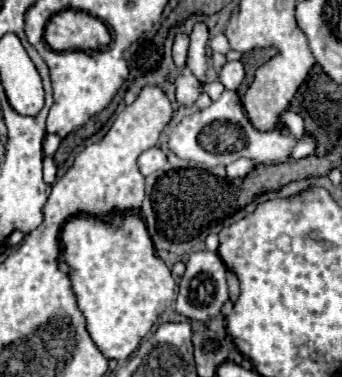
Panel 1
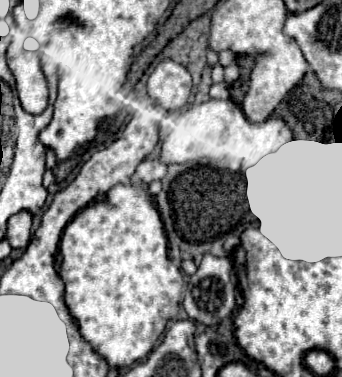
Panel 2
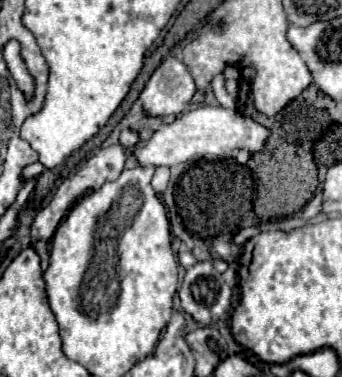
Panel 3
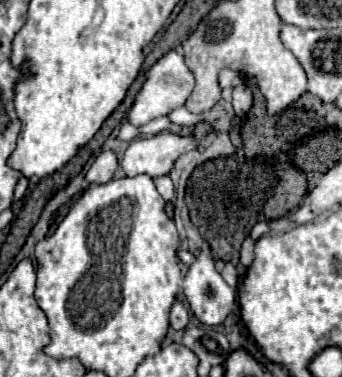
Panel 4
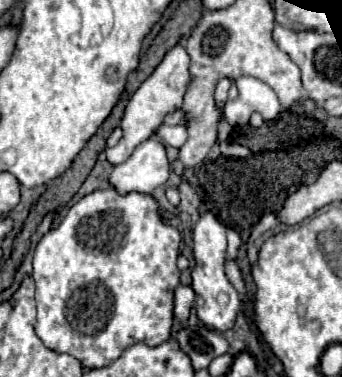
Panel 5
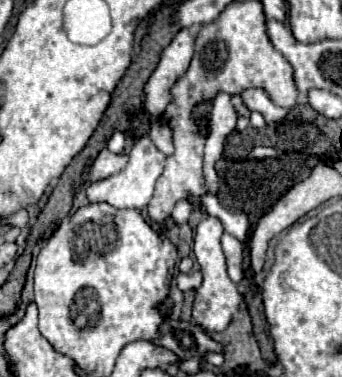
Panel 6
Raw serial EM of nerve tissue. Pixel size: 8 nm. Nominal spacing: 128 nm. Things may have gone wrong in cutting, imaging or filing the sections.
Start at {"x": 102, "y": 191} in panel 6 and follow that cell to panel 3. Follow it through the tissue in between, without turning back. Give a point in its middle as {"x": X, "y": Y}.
{"x": 207, "y": 132}

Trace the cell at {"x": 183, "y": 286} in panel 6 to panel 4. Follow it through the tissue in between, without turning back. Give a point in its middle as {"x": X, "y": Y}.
{"x": 178, "y": 316}

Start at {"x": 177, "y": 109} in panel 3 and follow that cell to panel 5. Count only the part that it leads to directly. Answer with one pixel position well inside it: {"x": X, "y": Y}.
{"x": 161, "y": 94}

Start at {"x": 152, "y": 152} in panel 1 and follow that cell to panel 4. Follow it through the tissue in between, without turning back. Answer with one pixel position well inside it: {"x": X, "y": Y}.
{"x": 107, "y": 277}

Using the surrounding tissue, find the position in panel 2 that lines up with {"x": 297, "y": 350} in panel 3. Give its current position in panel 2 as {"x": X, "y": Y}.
{"x": 303, "y": 353}

